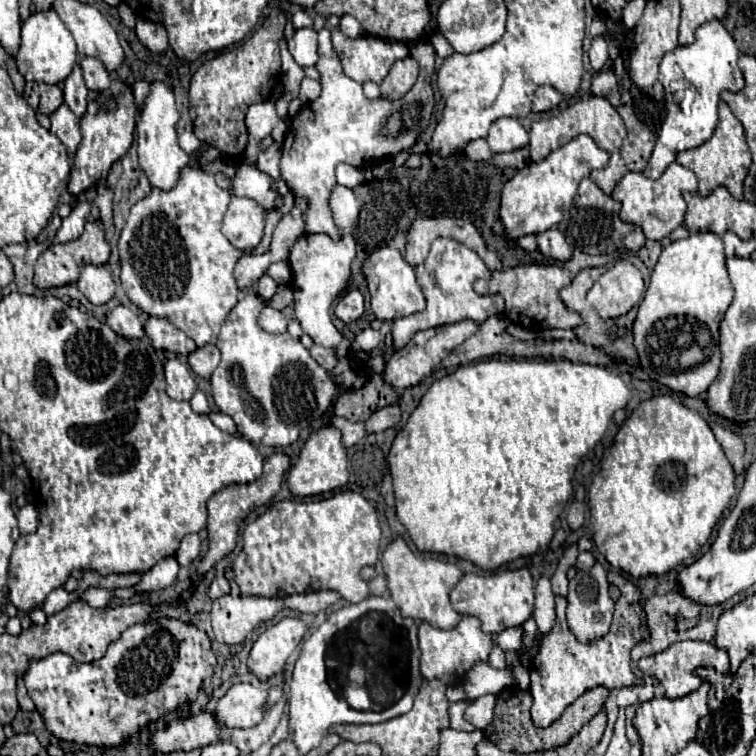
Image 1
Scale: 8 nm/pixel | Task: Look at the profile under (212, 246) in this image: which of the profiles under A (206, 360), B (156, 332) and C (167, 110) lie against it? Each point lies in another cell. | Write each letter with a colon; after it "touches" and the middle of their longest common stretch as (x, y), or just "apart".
A: touches (206, 343)
B: touches (175, 327)
C: touches (180, 175)

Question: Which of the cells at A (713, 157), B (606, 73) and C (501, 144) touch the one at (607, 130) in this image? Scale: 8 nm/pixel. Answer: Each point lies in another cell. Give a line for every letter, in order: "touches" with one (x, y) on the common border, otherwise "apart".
A: apart
B: touches (606, 99)
C: touches (528, 137)

